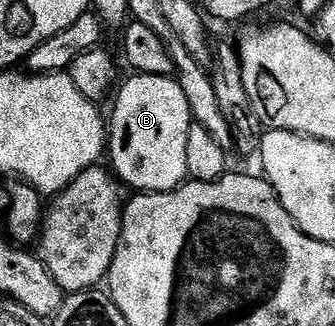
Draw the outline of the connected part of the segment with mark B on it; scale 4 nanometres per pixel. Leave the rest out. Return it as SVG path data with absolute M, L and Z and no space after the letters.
M168 75L129 76L131 79L113 96L114 116L108 119L108 159L114 162L112 171L123 184L126 183L138 193L155 191L175 191L187 182L188 169L188 133L192 126L188 97L180 89L177 78Z

